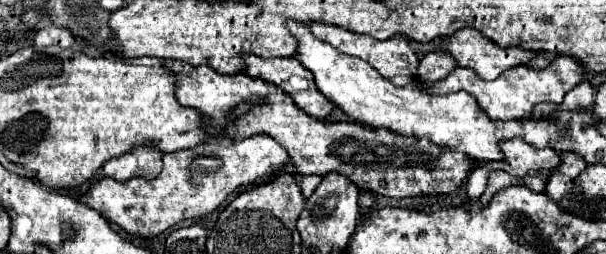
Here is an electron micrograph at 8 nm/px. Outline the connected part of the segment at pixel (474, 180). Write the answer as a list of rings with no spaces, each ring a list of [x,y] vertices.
[[[482,164],[482,166],[478,166],[472,174],[470,174],[470,178],[468,178],[468,196],[474,200],[474,198],[480,198],[482,194],[484,194],[484,190],[486,190],[486,178],[488,178],[488,174],[490,174],[490,170],[492,170],[492,164]]]

